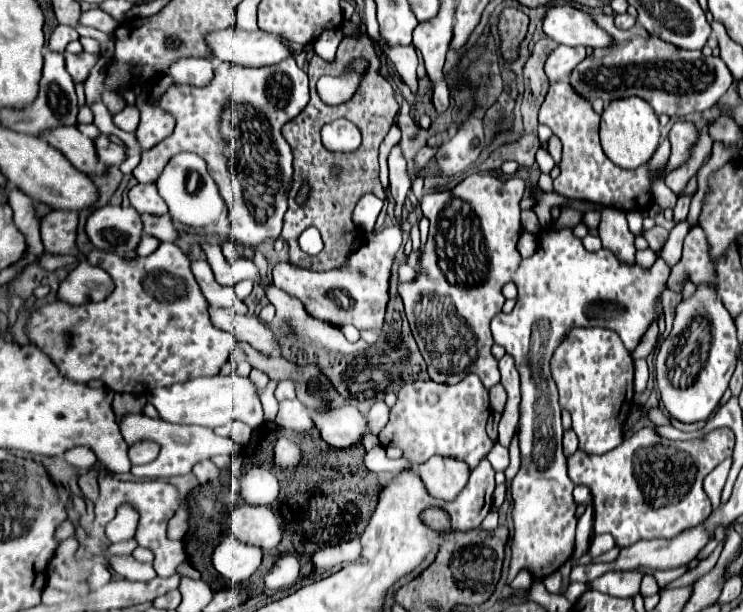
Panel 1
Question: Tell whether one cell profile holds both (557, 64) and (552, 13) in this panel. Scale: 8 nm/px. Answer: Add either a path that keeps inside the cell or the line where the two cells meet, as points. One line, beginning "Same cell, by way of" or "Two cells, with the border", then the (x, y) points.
Two cells, with the border (559, 45), (567, 45), (572, 47), (584, 46), (586, 48)

